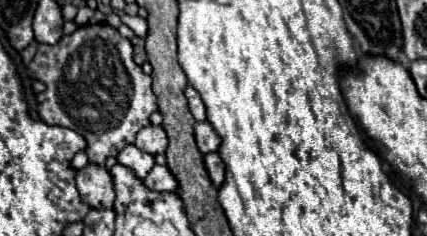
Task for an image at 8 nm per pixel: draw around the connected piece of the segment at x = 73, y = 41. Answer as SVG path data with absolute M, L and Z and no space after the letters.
M84 25L70 35L64 35L56 45L40 43L38 51L28 65L30 75L46 85L46 91L36 97L38 113L48 125L60 125L80 133L88 141L86 153L90 163L104 165L108 157L116 157L126 145L134 143L142 127L150 125L150 115L158 109L158 99L152 91L152 77L144 75L142 67L134 63L132 43L124 39L118 29L110 25Z

